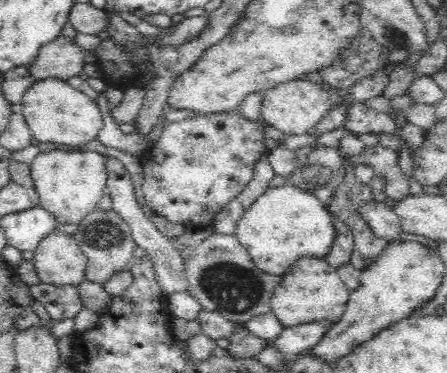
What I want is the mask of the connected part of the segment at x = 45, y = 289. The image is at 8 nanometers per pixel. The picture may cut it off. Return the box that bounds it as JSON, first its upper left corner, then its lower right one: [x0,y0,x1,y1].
[29,283,84,321]

